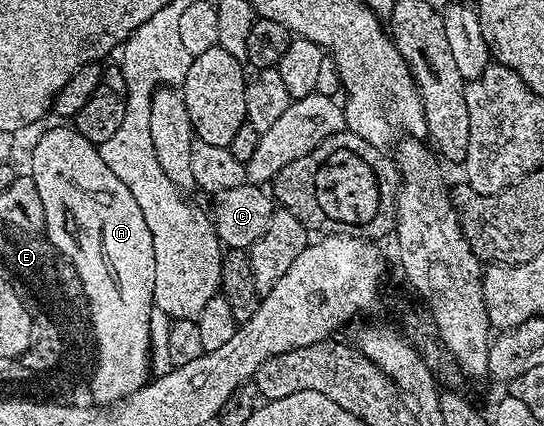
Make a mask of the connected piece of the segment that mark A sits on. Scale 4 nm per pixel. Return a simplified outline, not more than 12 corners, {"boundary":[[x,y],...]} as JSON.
{"boundary":[[67,125],[29,151],[89,297],[96,404],[148,382],[155,258],[129,185]]}

